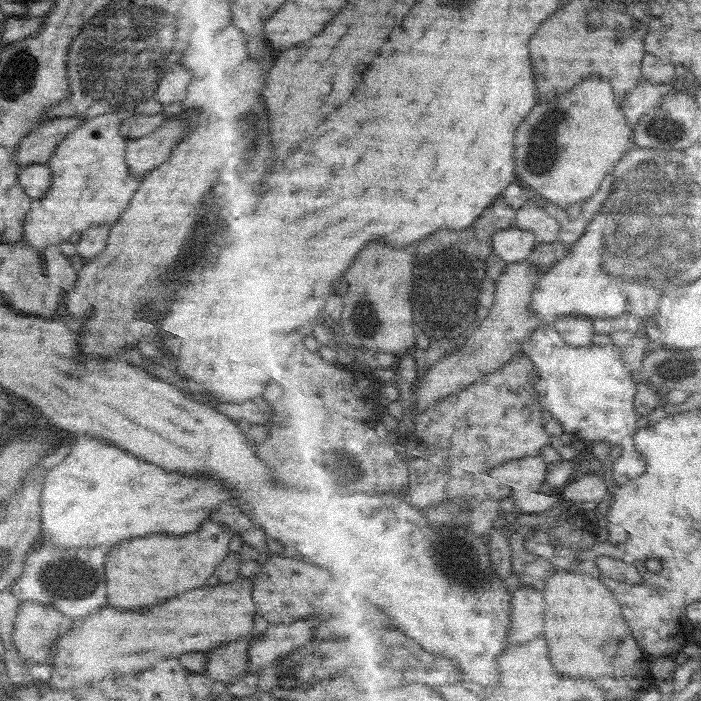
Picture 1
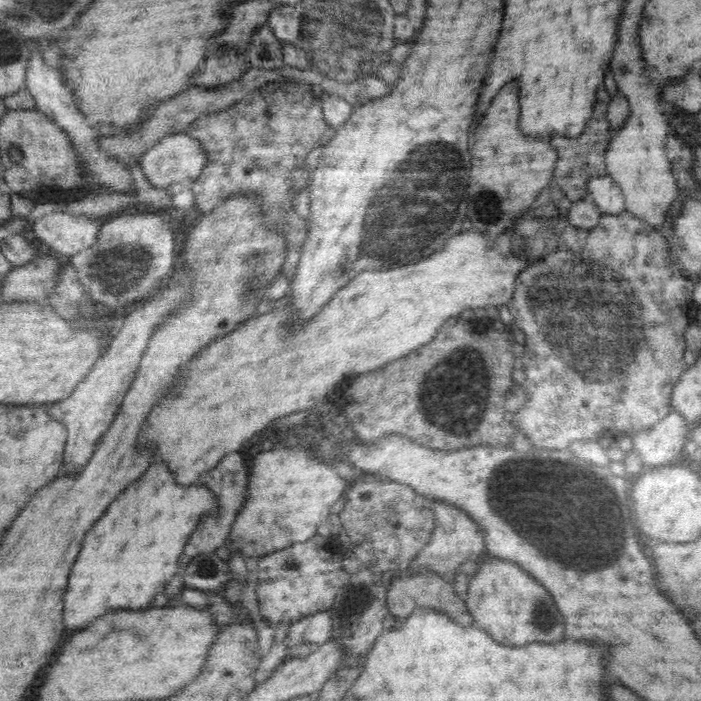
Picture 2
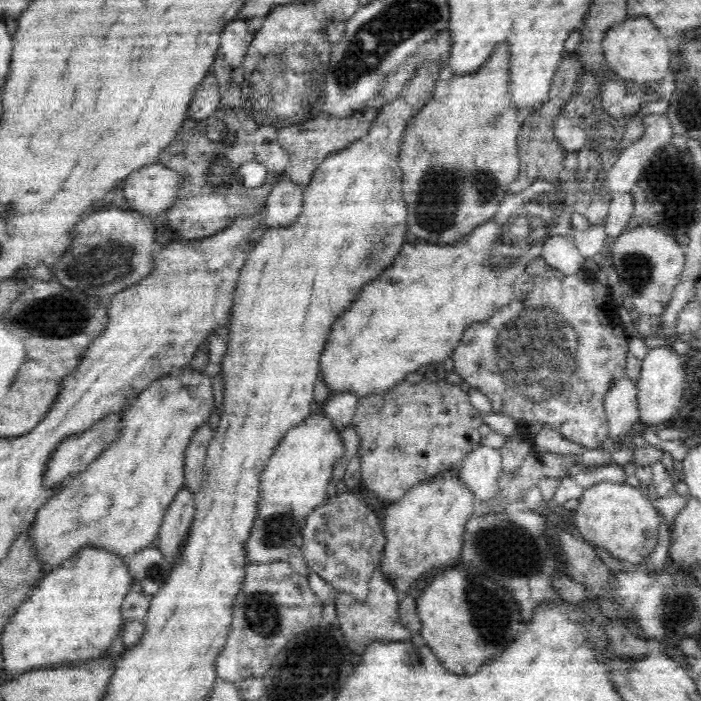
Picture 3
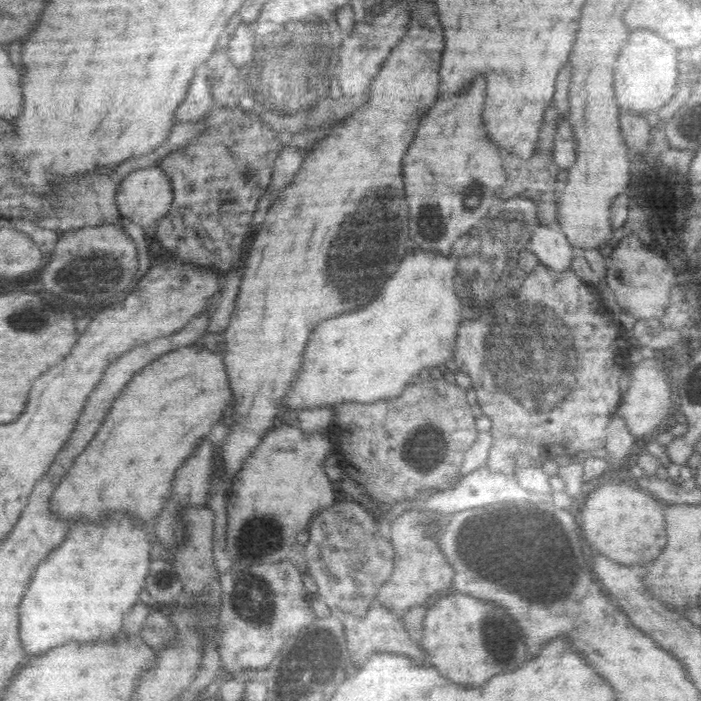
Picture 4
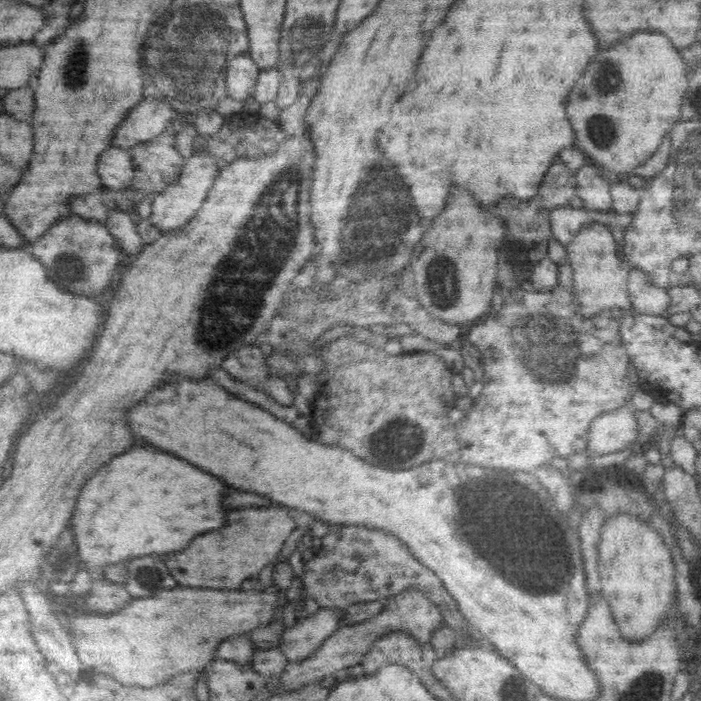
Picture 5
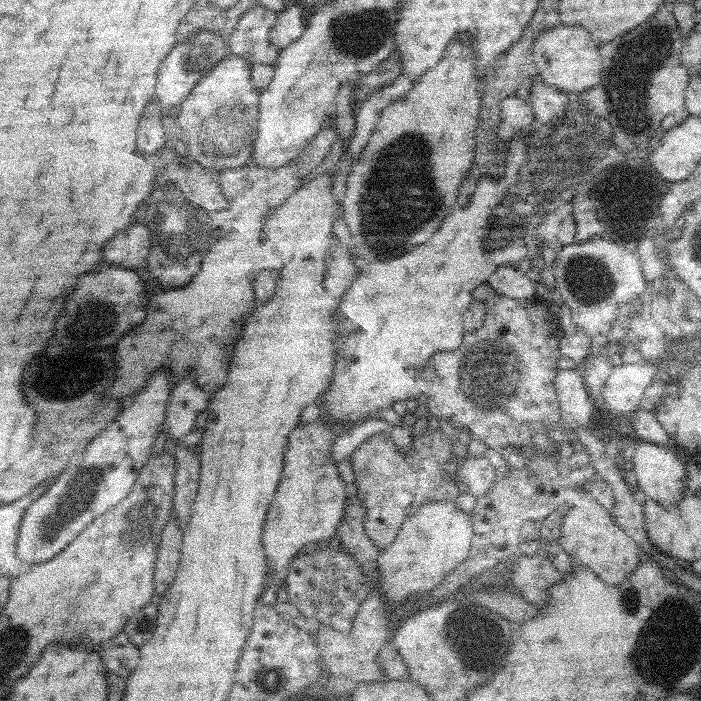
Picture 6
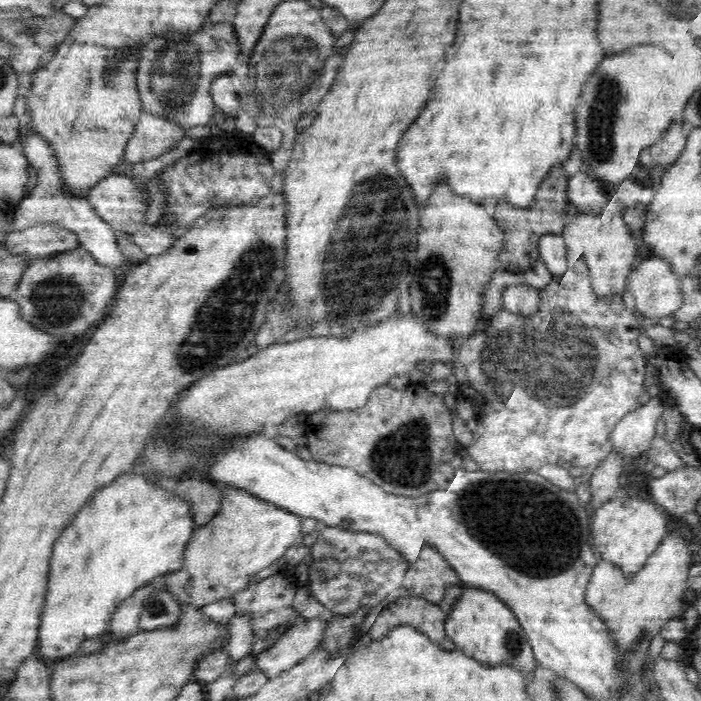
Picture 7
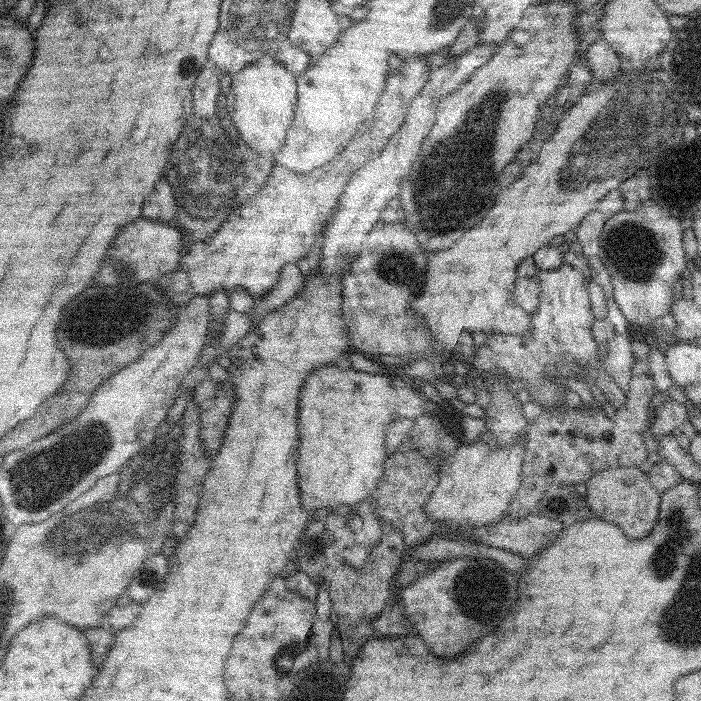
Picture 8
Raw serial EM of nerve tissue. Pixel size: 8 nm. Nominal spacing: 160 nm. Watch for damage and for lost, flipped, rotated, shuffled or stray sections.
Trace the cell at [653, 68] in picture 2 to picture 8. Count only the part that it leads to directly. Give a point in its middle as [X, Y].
[634, 25]

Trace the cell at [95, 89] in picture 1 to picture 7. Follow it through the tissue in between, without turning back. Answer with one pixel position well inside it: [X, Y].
[173, 82]

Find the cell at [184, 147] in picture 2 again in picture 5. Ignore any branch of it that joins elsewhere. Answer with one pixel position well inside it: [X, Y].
[115, 168]

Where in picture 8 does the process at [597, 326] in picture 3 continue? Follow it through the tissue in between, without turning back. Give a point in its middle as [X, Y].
[561, 338]

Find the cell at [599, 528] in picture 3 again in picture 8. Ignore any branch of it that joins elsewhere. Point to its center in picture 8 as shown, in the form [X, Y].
[623, 496]

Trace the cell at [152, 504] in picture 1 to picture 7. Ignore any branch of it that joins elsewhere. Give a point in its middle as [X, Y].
[130, 534]

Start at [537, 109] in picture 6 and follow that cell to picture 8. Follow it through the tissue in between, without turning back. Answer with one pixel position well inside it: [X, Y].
[603, 60]

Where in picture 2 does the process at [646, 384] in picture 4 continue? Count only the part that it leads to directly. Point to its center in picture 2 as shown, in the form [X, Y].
[689, 397]

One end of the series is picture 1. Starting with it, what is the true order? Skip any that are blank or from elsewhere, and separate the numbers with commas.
1, 5, 7, 2, 4, 3, 6, 8

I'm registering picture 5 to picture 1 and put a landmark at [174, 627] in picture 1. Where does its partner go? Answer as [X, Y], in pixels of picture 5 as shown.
[235, 614]

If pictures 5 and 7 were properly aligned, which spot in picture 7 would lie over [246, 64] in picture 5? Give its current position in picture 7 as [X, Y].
[229, 84]

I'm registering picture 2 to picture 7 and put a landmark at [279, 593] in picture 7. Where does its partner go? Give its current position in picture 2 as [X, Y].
[321, 555]

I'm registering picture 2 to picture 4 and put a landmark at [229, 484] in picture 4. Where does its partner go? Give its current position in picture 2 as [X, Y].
[255, 481]

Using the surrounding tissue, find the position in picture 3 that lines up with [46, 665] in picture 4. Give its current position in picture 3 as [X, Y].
[38, 665]

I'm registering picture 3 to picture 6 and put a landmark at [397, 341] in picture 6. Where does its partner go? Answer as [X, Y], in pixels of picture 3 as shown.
[444, 315]

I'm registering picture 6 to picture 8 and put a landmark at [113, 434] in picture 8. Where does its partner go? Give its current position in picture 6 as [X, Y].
[103, 485]

